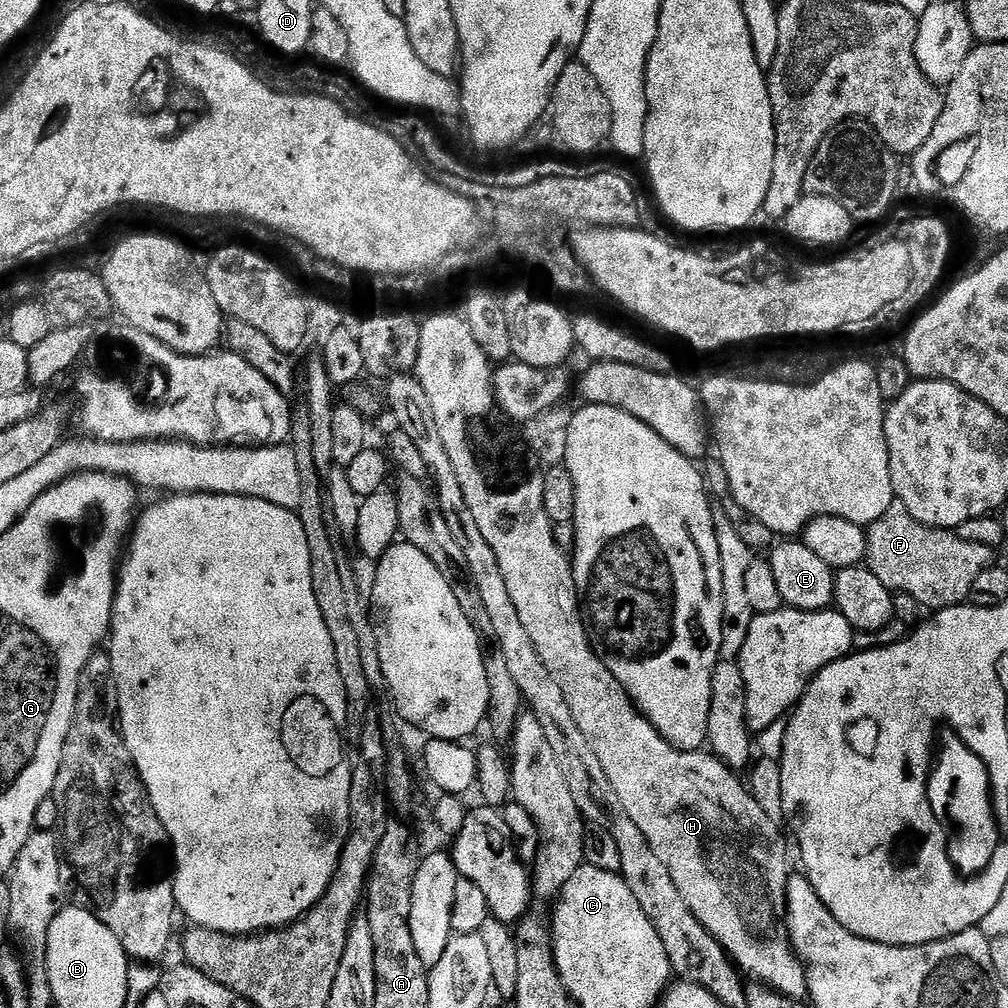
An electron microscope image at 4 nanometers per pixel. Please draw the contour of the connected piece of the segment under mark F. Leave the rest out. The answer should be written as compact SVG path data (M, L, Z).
M894 502L882 518L867 525L868 554L866 566L893 593L914 595L934 610L953 608L969 599L974 582L982 570L993 567L994 548L963 541L955 531L931 528L915 520L906 506Z

